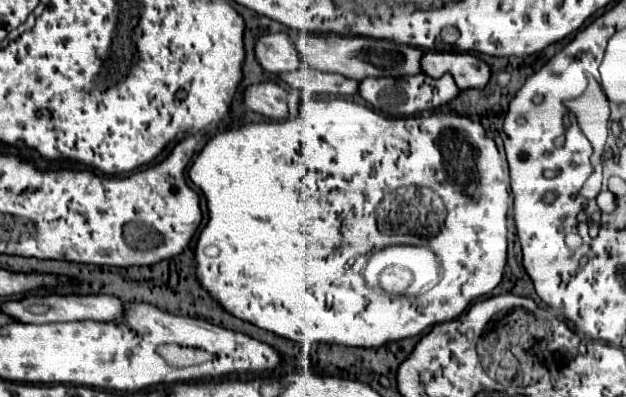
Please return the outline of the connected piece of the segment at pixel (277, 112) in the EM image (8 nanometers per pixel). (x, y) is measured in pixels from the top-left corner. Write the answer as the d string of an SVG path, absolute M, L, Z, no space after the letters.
M255 83L245 89L243 103L245 107L269 117L269 119L287 119L289 113L289 93L277 83Z

